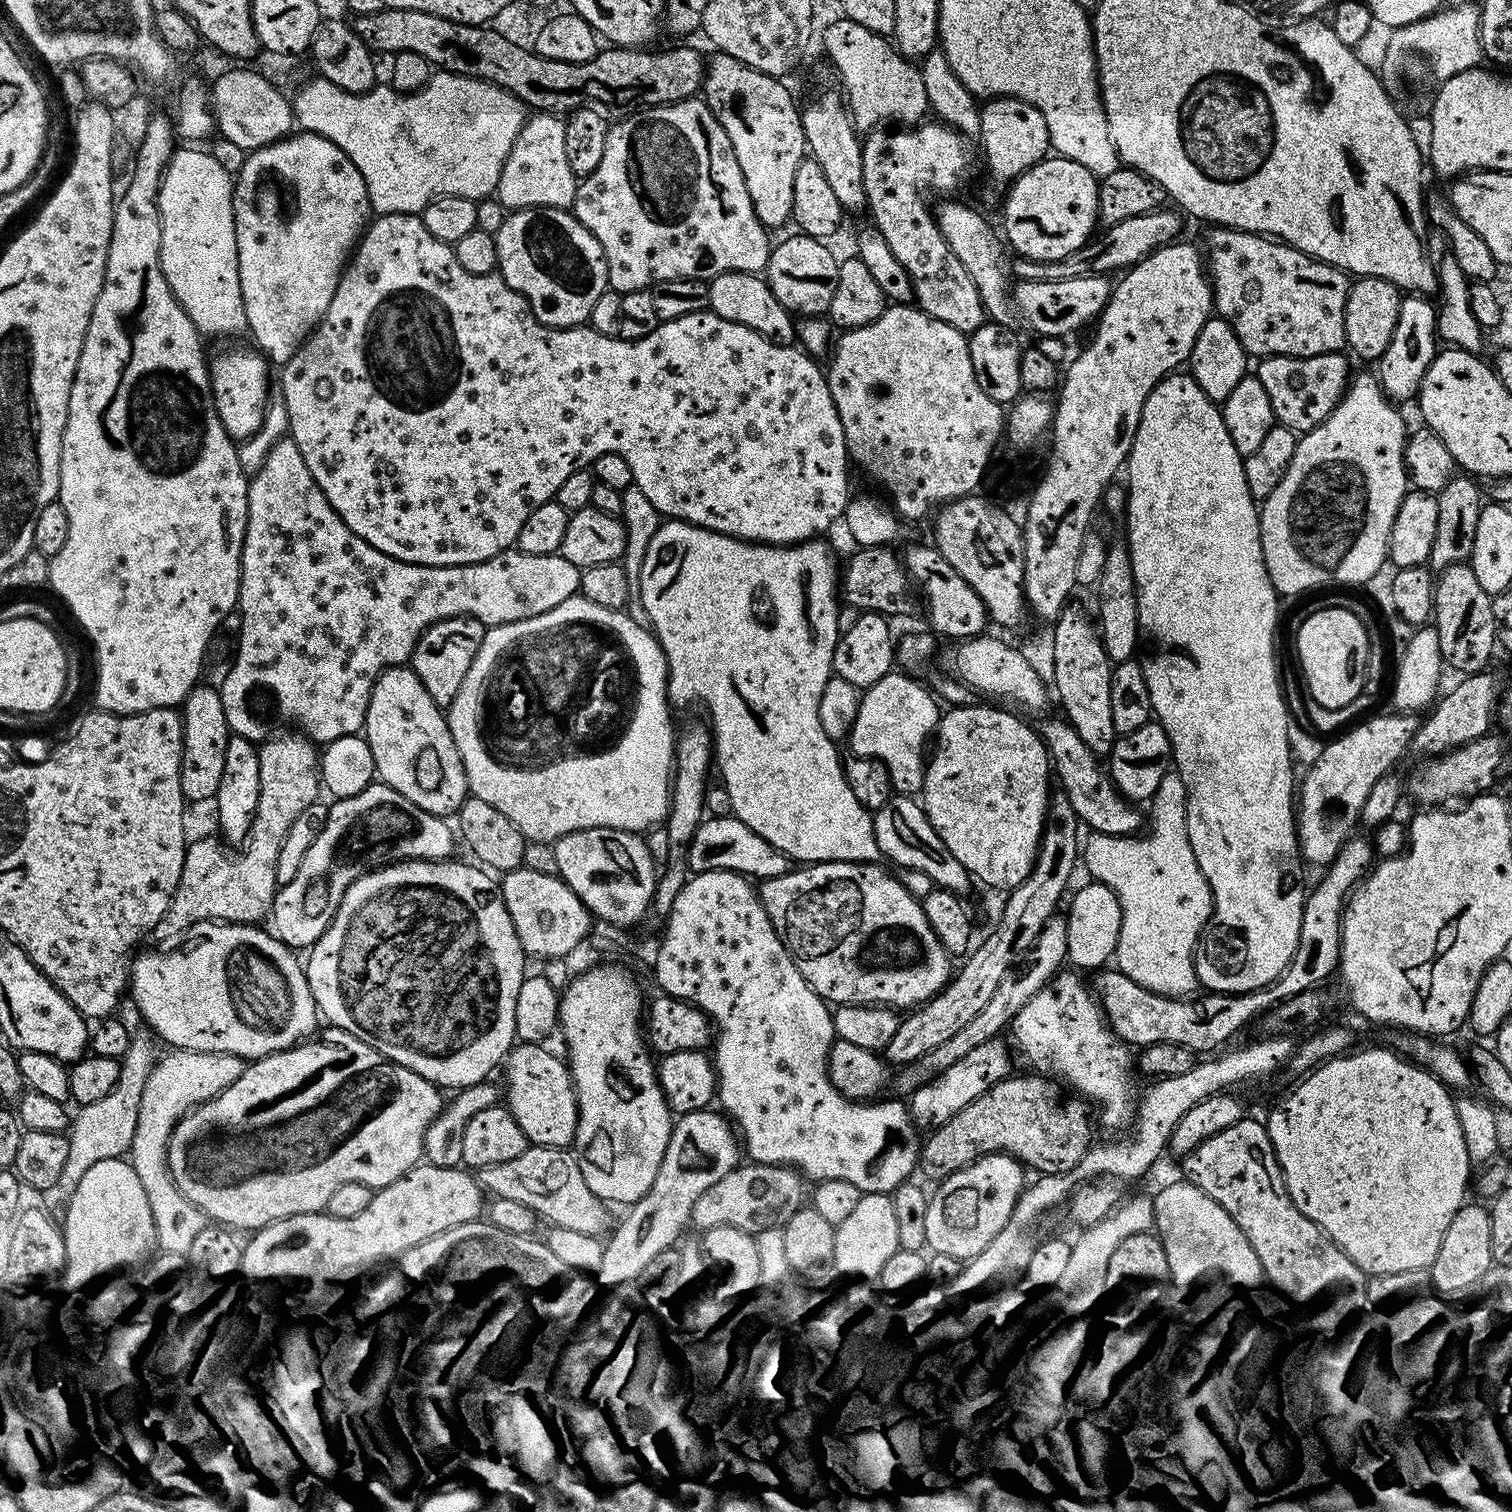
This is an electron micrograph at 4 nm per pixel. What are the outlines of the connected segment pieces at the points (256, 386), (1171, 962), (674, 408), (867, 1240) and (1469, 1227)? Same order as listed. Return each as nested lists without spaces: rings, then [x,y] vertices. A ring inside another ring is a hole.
[[[252,346],[228,348],[216,357],[211,357],[208,376],[212,379],[212,397],[222,418],[222,426],[226,426],[232,439],[237,442],[247,440],[262,426],[264,413],[270,403],[268,368],[269,361]]]
[[[1170,770],[1162,778],[1158,790],[1150,801],[1152,807],[1152,825],[1145,834],[1130,836],[1111,836],[1101,832],[1092,832],[1089,840],[1082,844],[1082,868],[1089,872],[1091,879],[1106,887],[1116,895],[1122,910],[1122,926],[1118,934],[1114,953],[1115,967],[1122,974],[1134,978],[1138,986],[1160,996],[1183,997],[1197,991],[1196,950],[1202,939],[1202,933],[1208,927],[1212,916],[1212,887],[1206,882],[1194,858],[1194,850],[1188,841],[1186,814],[1188,813],[1188,791],[1182,778]]]
[[[403,212],[402,214],[386,214],[385,216],[377,215],[363,229],[362,235],[350,257],[346,267],[340,274],[340,281],[334,290],[334,298],[330,298],[330,306],[326,314],[321,318],[320,323],[316,325],[311,336],[301,344],[300,349],[279,369],[280,372],[280,392],[282,403],[286,414],[288,415],[288,432],[290,438],[298,446],[302,454],[302,462],[306,462],[306,470],[318,482],[322,494],[330,502],[330,506],[374,550],[382,550],[382,554],[390,554],[402,562],[411,564],[425,564],[426,566],[458,566],[459,564],[477,564],[486,562],[494,558],[500,552],[507,552],[515,545],[518,538],[518,530],[522,530],[522,522],[538,510],[550,499],[555,497],[558,486],[570,478],[570,474],[587,469],[602,454],[618,454],[626,458],[626,466],[630,466],[632,471],[632,483],[636,484],[643,494],[649,498],[653,506],[657,508],[661,517],[671,518],[673,520],[685,520],[688,524],[696,524],[699,528],[709,528],[715,532],[721,532],[727,536],[737,536],[740,540],[750,540],[757,544],[800,544],[803,540],[814,540],[823,537],[824,531],[831,526],[835,520],[839,521],[845,513],[850,501],[848,494],[848,468],[850,469],[850,457],[846,438],[842,430],[842,418],[838,418],[838,410],[834,406],[834,398],[830,394],[828,378],[823,367],[820,368],[815,359],[809,356],[803,348],[793,346],[792,344],[776,344],[772,340],[767,340],[762,334],[750,330],[750,326],[742,326],[730,322],[726,318],[718,318],[711,310],[686,314],[686,318],[674,318],[660,322],[652,333],[646,334],[645,337],[637,340],[621,340],[618,336],[607,336],[598,334],[591,326],[577,326],[575,328],[551,328],[548,324],[543,324],[537,316],[532,313],[532,308],[526,302],[522,294],[513,290],[503,278],[496,272],[490,274],[470,274],[470,270],[462,270],[456,261],[456,249],[451,244],[442,242],[426,230],[423,219],[419,215]]]
[[[867,1192],[861,1195],[857,1208],[836,1227],[834,1258],[837,1273],[854,1276],[856,1280],[877,1279],[884,1263],[897,1252],[898,1225],[895,1220],[894,1204],[887,1193]]]
[[[1465,1202],[1454,1214],[1446,1230],[1446,1238],[1442,1238],[1442,1246],[1438,1250],[1438,1258],[1434,1258],[1430,1275],[1432,1287],[1445,1297],[1456,1296],[1467,1288],[1472,1288],[1484,1275],[1491,1273],[1494,1268],[1494,1241],[1492,1239],[1492,1213],[1480,1204]]]

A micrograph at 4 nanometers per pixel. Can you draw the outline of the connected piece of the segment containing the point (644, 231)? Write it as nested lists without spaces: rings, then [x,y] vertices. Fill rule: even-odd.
[[[703,99],[680,100],[676,104],[659,104],[653,108],[642,108],[631,112],[629,116],[617,119],[609,127],[606,138],[606,150],[602,153],[602,162],[594,174],[583,177],[577,183],[576,196],[570,209],[573,216],[598,238],[602,246],[602,254],[608,267],[608,287],[613,292],[621,294],[632,291],[651,289],[658,282],[666,282],[670,278],[694,278],[695,280],[713,280],[718,274],[727,272],[763,273],[768,267],[770,243],[768,244],[769,229],[754,214],[754,206],[750,202],[750,193],[746,190],[746,182],[742,178],[742,169],[738,166],[738,158],[734,158],[734,146],[730,146],[730,138],[726,138],[726,130],[714,118],[707,103]]]

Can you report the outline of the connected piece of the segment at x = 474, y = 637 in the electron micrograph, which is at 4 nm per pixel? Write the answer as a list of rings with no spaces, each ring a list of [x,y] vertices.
[[[451,616],[434,622],[418,638],[410,667],[418,674],[422,686],[426,686],[426,694],[434,698],[441,710],[446,710],[454,702],[458,690],[462,690],[462,680],[482,645],[485,629],[485,624],[473,616]]]

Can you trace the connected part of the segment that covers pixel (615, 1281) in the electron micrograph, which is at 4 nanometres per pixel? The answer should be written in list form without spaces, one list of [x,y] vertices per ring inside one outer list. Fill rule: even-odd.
[[[707,1108],[686,1112],[673,1123],[667,1152],[663,1155],[662,1166],[650,1190],[638,1202],[627,1207],[623,1220],[616,1230],[613,1229],[610,1240],[607,1239],[605,1243],[602,1262],[596,1273],[599,1287],[601,1285],[614,1290],[628,1282],[637,1281],[654,1257],[679,1241],[678,1236],[684,1226],[689,1225],[694,1204],[703,1191],[739,1165],[742,1150],[731,1121],[719,1111],[712,1111]]]

